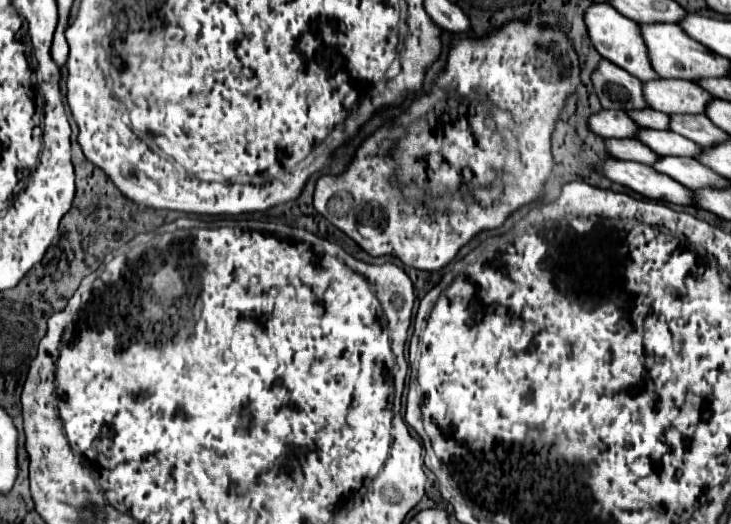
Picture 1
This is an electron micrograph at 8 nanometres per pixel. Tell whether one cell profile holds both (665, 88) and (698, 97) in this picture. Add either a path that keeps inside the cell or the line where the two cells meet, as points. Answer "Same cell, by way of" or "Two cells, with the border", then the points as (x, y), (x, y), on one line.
Same cell, by way of (678, 85)

